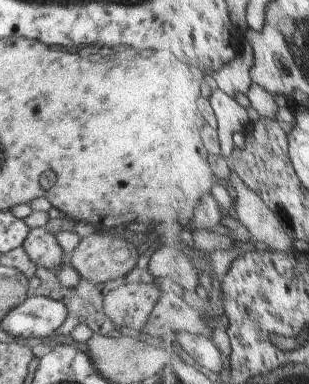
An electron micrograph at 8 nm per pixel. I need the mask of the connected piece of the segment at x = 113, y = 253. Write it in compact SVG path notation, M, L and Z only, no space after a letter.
M98 231L96 235L82 237L67 256L69 265L81 279L104 283L135 272L136 249L122 240L110 237L110 233Z

